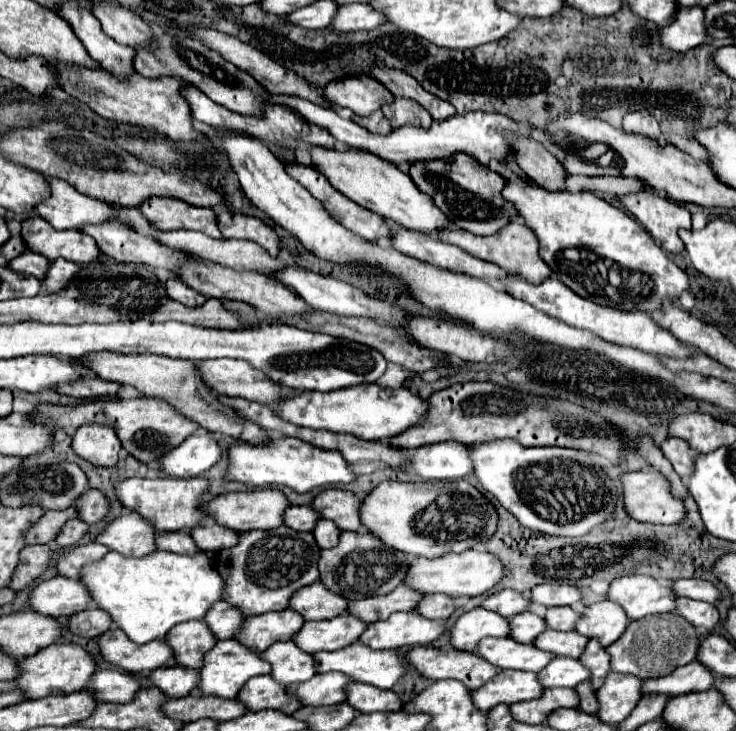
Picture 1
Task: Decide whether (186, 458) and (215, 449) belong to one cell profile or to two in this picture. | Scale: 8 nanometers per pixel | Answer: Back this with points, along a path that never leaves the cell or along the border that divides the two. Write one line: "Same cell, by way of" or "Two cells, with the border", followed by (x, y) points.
Same cell, by way of (190, 462)

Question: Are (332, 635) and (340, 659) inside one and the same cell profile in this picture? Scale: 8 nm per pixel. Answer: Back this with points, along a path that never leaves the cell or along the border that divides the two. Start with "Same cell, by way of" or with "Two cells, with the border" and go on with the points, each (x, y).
Two cells, with the border (313, 655), (322, 651), (332, 652), (346, 649), (346, 647), (359, 641)

